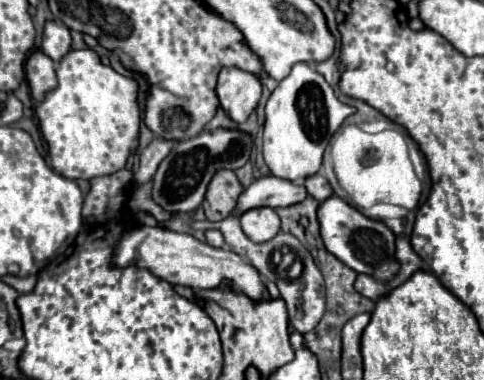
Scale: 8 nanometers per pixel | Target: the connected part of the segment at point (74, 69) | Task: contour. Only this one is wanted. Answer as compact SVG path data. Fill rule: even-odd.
M71 49L57 63L57 87L49 91L45 99L35 107L43 139L49 147L51 167L67 179L93 179L123 169L127 159L139 149L141 107L137 103L137 93L137 81L119 75L113 67L103 65L93 49Z

